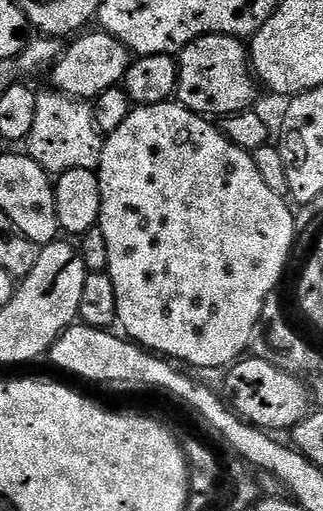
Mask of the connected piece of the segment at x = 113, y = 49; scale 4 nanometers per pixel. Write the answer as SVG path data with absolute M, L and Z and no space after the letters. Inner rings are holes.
M90 32L75 36L69 42L71 45L67 49L65 46L64 52L52 66L53 88L67 97L96 99L104 91L121 86L125 82L126 72L132 60L130 50L110 33Z

